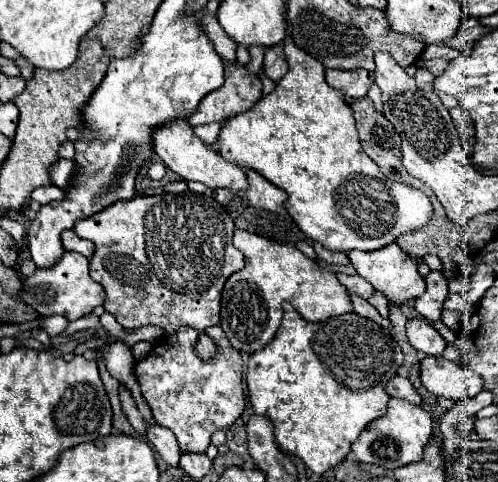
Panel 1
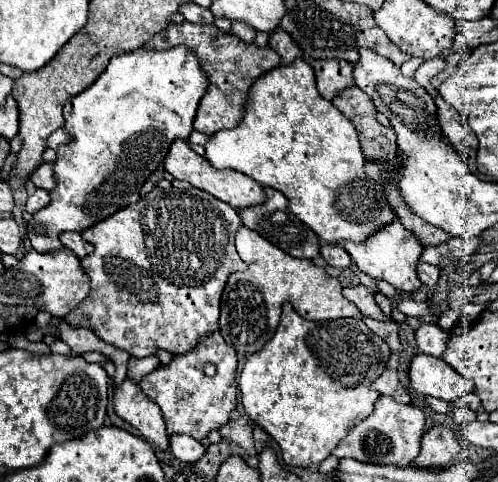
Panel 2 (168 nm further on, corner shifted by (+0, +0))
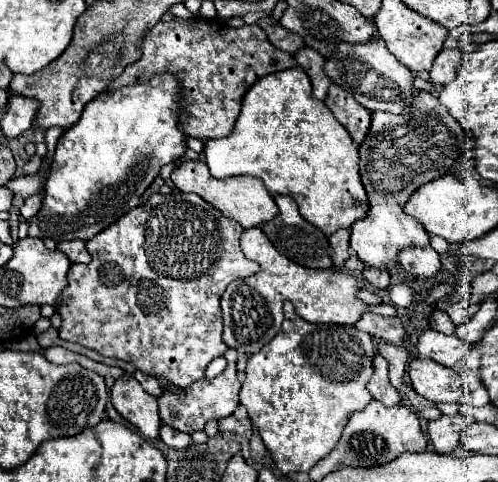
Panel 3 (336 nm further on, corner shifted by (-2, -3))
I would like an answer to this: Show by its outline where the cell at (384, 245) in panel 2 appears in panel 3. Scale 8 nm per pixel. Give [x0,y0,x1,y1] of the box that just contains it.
[350,91,478,269]

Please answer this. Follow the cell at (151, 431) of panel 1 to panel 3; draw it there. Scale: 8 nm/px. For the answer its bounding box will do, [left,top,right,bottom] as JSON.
[110,373,160,439]

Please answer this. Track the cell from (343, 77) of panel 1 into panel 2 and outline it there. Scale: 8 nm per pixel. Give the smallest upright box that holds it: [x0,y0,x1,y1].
[310,60,354,100]

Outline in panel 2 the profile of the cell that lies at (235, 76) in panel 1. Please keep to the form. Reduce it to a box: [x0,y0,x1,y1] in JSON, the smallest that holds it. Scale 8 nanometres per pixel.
[144,22,280,136]

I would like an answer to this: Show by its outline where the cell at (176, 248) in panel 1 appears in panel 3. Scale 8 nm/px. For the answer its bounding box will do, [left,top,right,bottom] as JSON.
[56,193,260,387]

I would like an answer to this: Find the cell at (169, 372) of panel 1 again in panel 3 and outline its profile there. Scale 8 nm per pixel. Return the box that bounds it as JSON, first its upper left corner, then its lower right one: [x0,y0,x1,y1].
[158,349,240,433]

